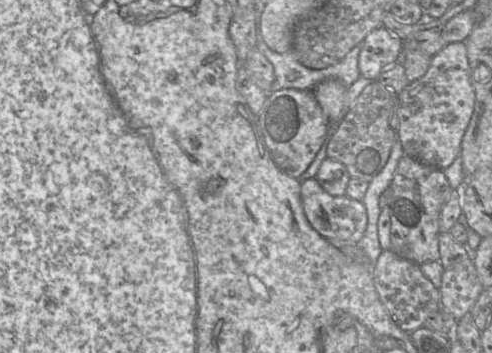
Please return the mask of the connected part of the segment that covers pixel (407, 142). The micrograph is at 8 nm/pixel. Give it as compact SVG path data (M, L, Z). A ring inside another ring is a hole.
M448 43L432 56L427 72L393 98L398 117L396 135L404 152L440 170L452 165L460 154L462 138L475 104L465 43Z

